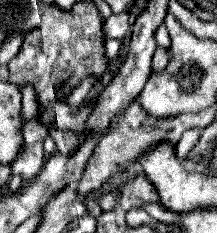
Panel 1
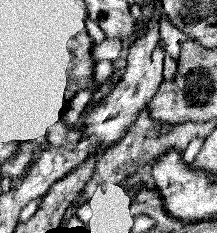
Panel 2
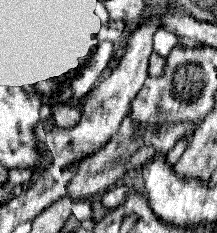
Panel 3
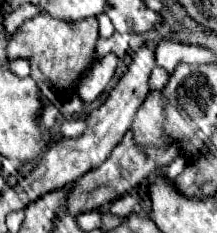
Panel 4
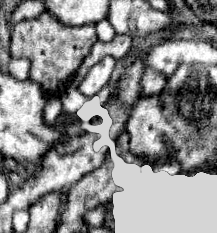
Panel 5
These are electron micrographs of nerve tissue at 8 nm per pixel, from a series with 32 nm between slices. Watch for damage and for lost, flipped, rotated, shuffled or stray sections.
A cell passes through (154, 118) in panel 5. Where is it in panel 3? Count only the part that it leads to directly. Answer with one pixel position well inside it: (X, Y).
(185, 93)

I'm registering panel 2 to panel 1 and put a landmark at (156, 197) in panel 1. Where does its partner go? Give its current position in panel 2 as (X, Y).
(164, 202)

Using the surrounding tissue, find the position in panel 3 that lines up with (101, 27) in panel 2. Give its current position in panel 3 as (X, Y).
(106, 7)

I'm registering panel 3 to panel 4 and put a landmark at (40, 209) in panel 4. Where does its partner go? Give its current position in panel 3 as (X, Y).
(45, 220)

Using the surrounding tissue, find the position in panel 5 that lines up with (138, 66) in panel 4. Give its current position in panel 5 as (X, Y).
(136, 66)

